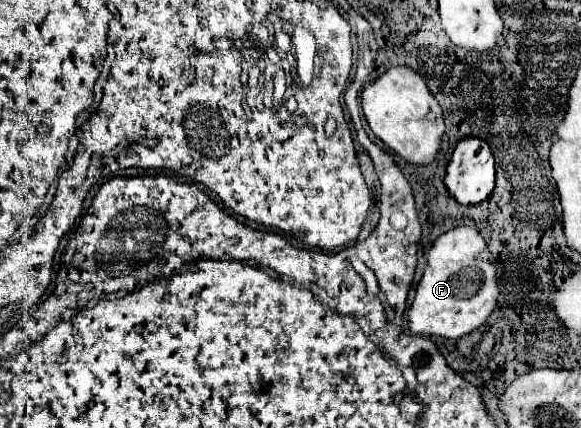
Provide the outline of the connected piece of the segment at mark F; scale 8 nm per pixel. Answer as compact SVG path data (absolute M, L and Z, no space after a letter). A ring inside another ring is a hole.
M456 226L438 236L428 252L428 266L416 286L414 302L406 314L408 330L418 336L460 338L486 322L496 308L496 264L486 262L480 254L486 242L476 228Z

